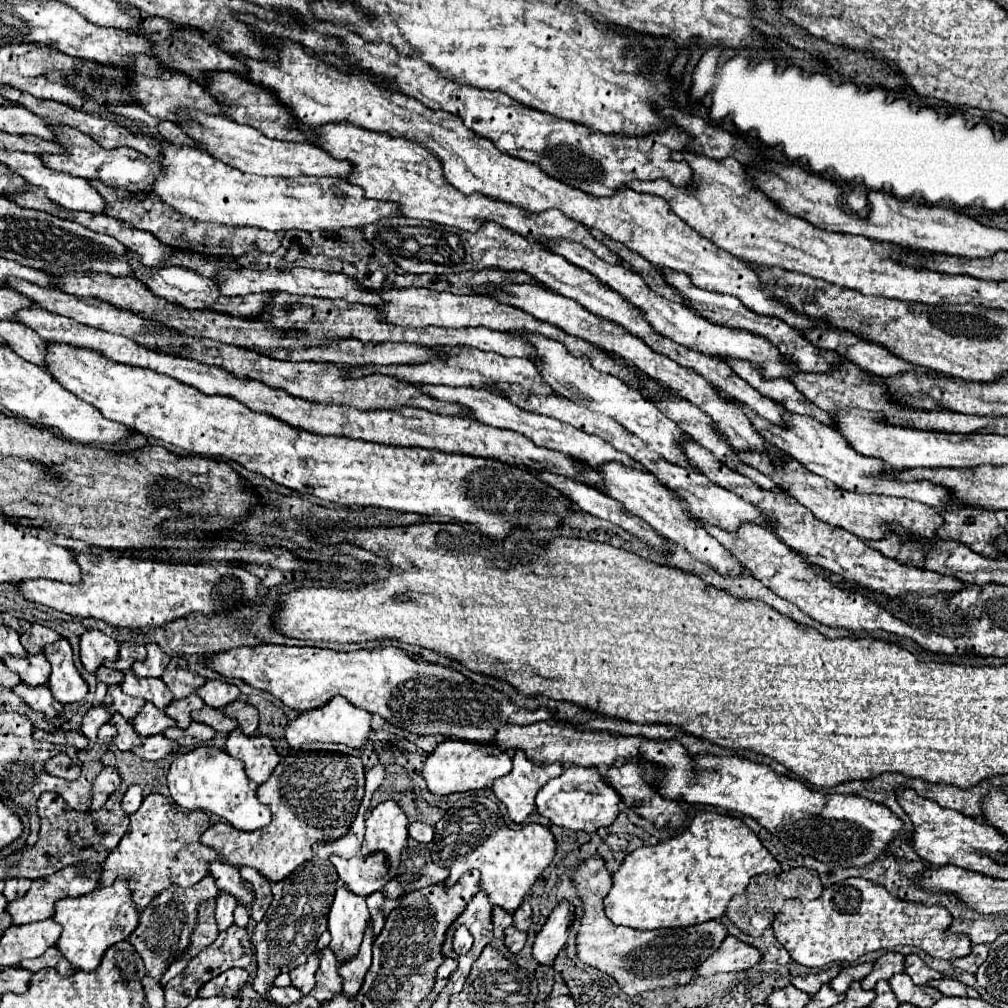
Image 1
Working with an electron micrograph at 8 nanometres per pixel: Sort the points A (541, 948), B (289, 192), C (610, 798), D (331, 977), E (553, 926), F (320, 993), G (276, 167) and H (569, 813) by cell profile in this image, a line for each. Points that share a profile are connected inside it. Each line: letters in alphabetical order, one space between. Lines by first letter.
A E
B
C H
D F
G

